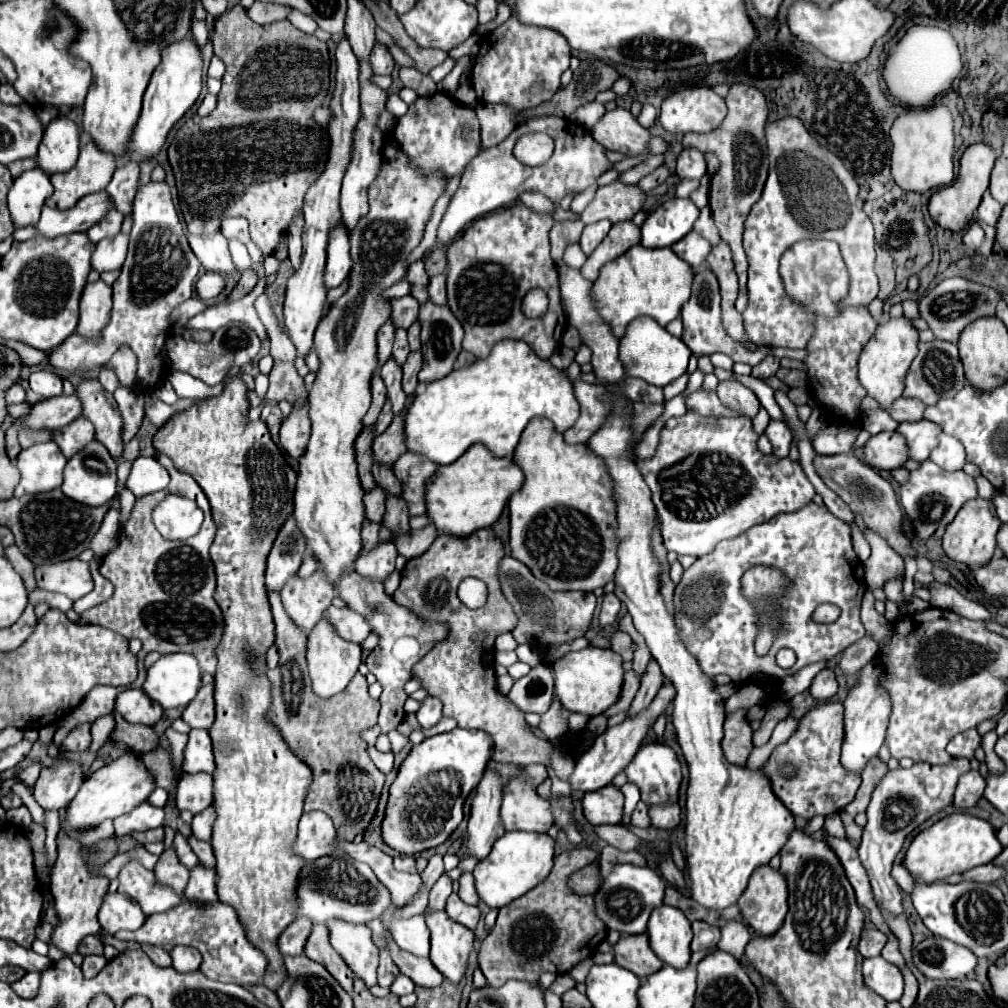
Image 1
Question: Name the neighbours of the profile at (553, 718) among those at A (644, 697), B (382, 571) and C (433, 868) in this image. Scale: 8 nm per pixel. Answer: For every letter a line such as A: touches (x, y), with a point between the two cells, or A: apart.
A: apart
B: apart
C: apart

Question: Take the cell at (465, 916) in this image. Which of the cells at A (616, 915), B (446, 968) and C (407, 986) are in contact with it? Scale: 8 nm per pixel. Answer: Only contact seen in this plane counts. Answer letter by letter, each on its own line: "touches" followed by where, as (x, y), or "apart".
A: apart
B: touches (456, 922)
C: apart

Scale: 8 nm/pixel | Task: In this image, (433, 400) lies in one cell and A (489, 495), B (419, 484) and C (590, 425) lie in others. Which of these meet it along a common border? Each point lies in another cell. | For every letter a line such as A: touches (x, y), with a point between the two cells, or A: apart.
A: touches (470, 446)
B: touches (424, 457)
C: touches (579, 409)

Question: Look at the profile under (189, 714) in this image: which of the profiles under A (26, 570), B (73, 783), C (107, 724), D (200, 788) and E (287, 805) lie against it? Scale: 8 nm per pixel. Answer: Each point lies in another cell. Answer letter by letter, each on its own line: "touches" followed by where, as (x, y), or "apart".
A: apart
B: apart
C: apart
D: apart
E: touches (214, 707)

